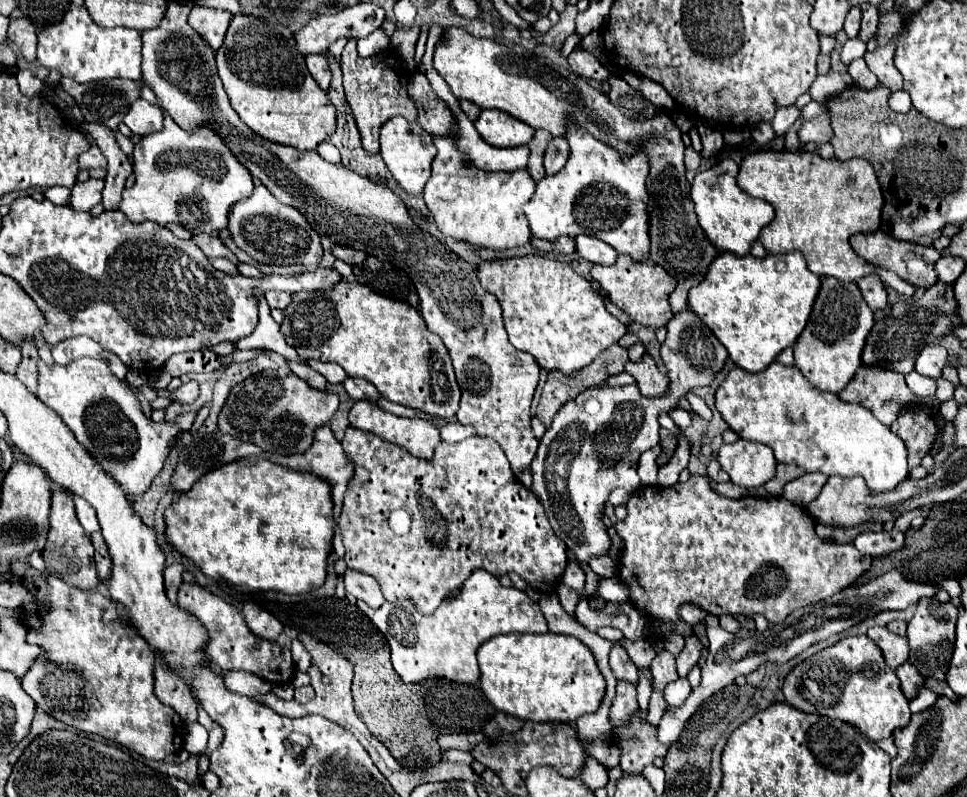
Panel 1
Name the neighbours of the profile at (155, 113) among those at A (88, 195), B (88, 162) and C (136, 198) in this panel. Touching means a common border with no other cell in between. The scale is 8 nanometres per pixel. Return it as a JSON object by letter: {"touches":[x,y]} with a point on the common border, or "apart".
{"A":"apart","B":"apart","C":{"touches":[159,130]}}

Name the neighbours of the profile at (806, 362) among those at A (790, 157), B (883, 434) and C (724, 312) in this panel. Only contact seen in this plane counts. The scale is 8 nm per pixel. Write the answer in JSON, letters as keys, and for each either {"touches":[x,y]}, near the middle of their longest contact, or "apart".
{"A":{"touches":[839,278]},"B":{"touches":[811,382]},"C":{"touches":[810,312]}}

